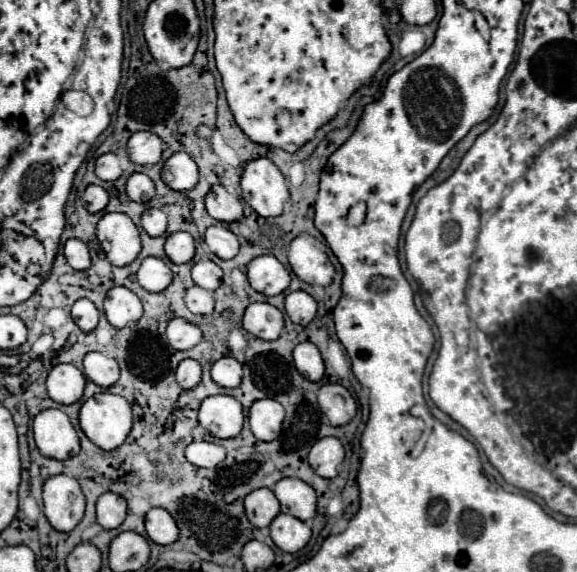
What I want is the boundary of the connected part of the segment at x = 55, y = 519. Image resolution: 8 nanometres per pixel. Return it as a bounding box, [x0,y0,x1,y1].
[42,474,84,532]

